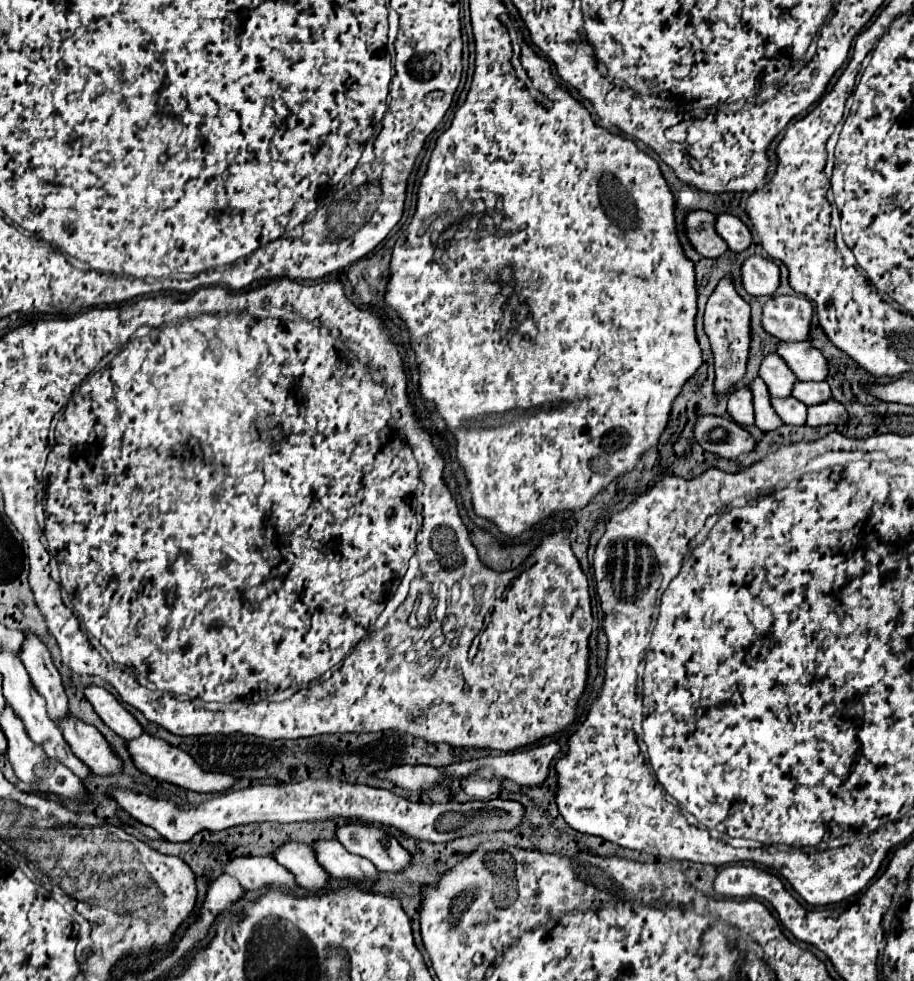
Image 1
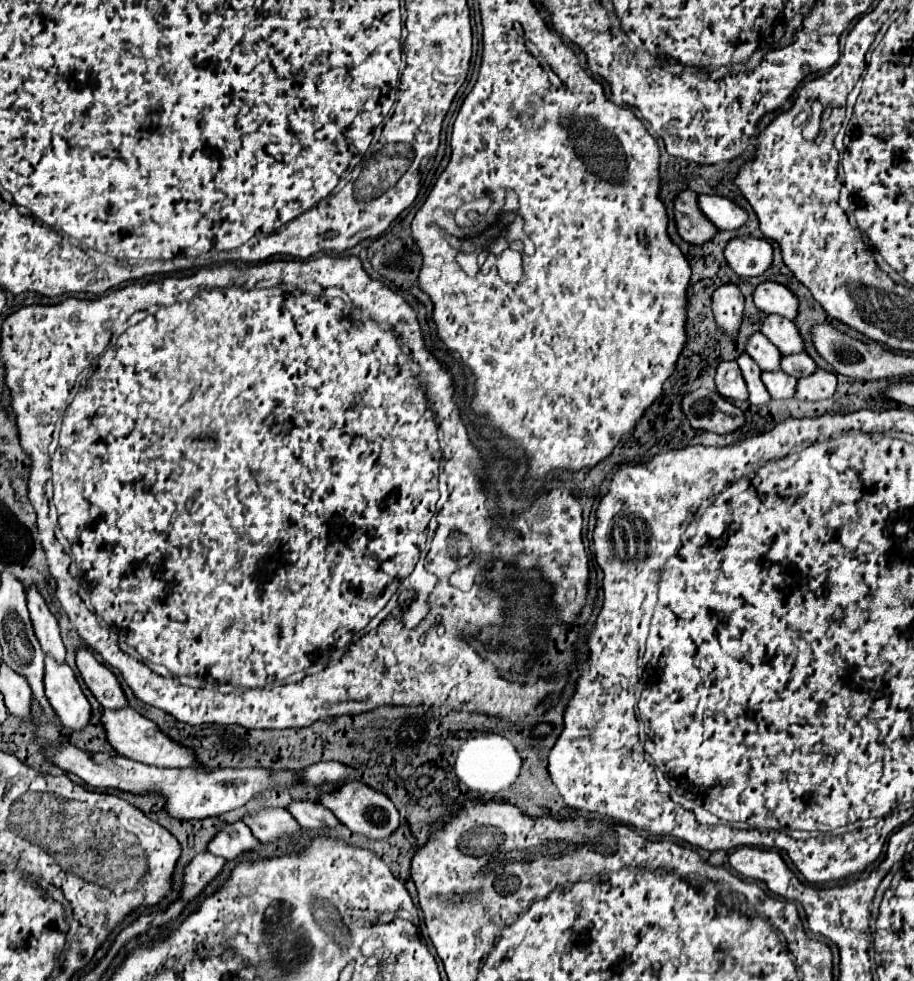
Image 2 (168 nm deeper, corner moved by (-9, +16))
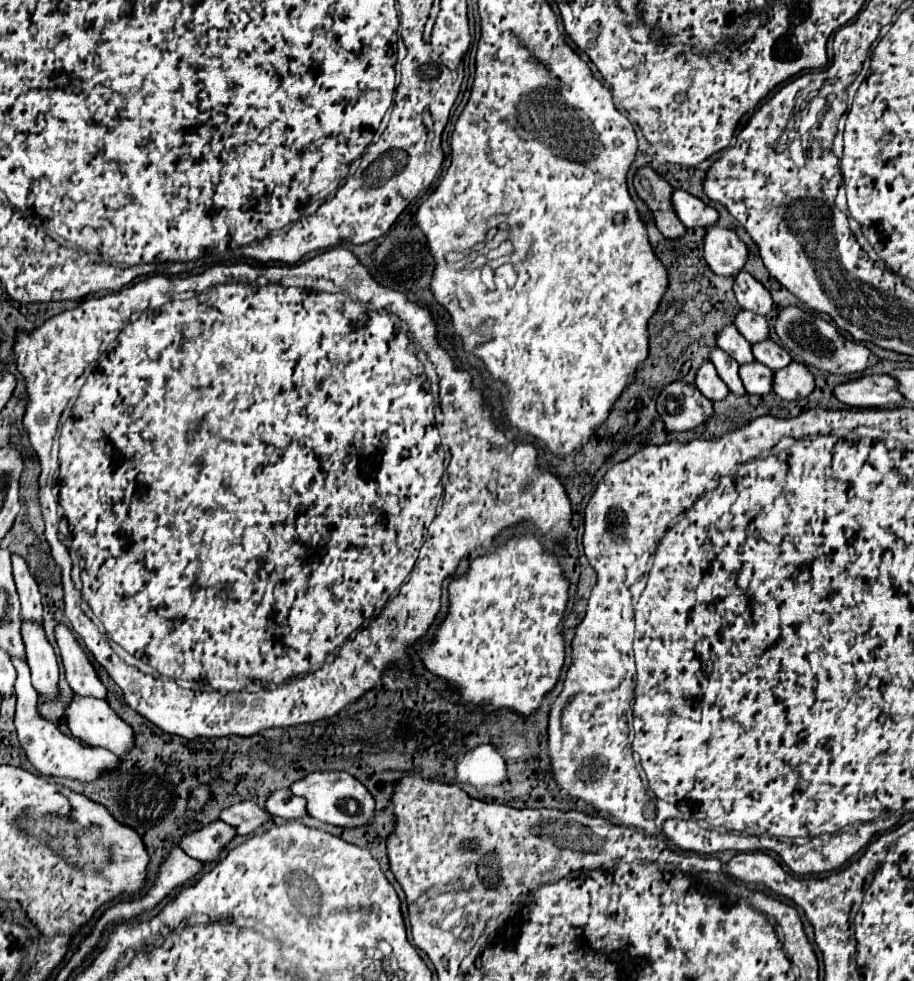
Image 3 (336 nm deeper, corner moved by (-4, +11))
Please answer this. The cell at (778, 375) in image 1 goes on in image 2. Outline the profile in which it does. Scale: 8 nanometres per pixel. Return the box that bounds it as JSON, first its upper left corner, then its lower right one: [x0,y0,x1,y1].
[746,332,782,372]

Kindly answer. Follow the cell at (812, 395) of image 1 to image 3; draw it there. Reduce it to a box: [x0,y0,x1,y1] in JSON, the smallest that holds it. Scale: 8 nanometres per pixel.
[751,339,791,371]

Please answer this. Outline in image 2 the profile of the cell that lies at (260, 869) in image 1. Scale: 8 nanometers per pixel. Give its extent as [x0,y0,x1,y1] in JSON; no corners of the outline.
[208,822,262,860]

